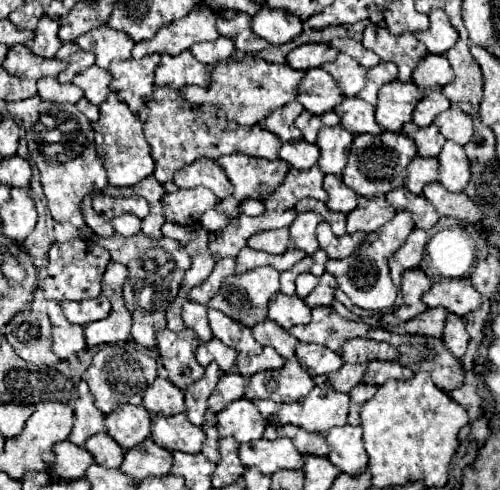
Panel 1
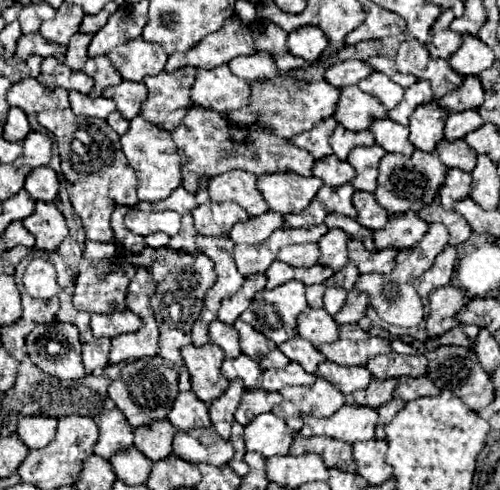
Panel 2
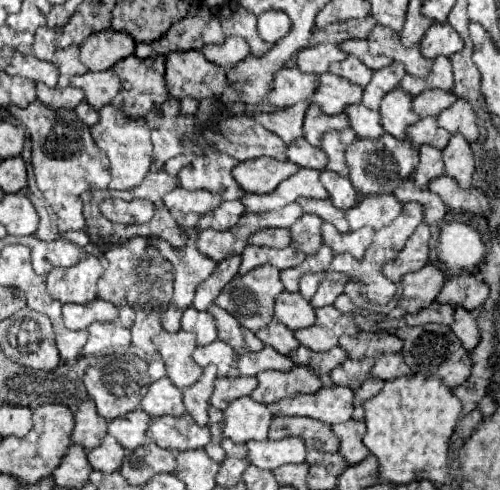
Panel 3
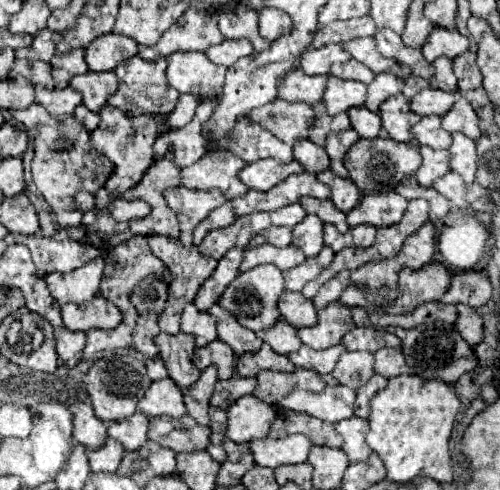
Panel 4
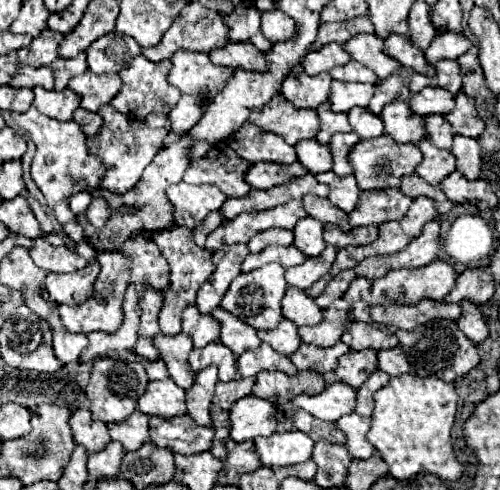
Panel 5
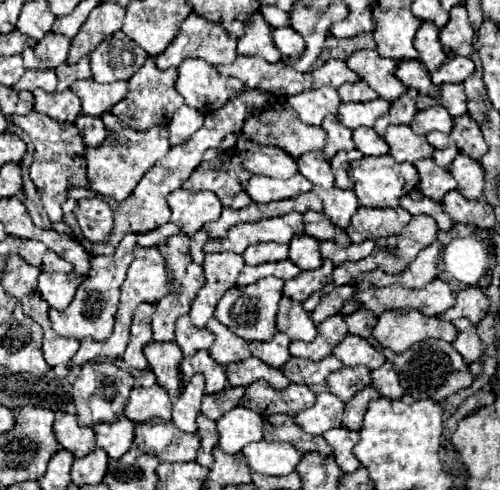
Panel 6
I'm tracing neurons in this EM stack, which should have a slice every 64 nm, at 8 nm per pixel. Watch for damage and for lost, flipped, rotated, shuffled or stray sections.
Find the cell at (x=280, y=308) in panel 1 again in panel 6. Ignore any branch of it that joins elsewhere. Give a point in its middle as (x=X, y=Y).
(x=294, y=321)

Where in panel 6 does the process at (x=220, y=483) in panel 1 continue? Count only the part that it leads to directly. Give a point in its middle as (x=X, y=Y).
(x=228, y=470)

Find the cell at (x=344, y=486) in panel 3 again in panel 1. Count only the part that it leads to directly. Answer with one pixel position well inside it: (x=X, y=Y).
(x=347, y=489)

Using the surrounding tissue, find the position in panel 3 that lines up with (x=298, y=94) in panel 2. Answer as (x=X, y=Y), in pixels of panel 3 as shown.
(x=267, y=78)

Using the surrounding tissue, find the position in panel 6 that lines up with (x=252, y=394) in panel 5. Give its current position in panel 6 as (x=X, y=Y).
(x=239, y=405)

